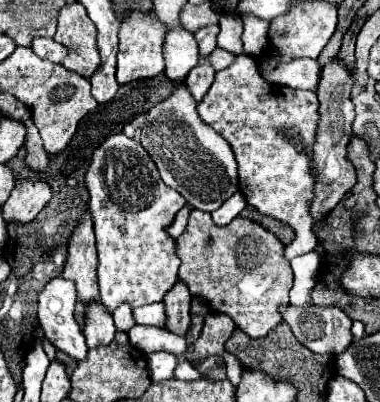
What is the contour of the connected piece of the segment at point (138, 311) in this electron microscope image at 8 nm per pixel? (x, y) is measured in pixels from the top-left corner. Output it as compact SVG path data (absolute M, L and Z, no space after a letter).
M152 303L144 307L132 309L136 325L152 325L152 327L164 327L164 303Z

